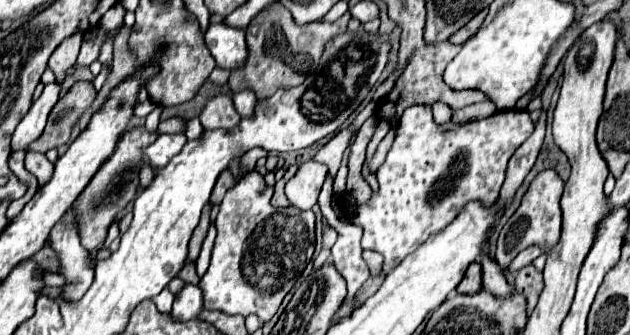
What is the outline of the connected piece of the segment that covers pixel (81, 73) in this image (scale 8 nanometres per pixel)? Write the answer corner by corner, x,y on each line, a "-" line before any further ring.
78,67
75,70
75,73
71,75
71,77
67,77
67,79
63,81
63,85
61,85
61,87
63,87
63,89
61,89
61,97
63,97
63,93
67,93
67,89
69,89
71,85
75,85
75,83
80,80
82,81
93,81
94,80
94,77
89,68

